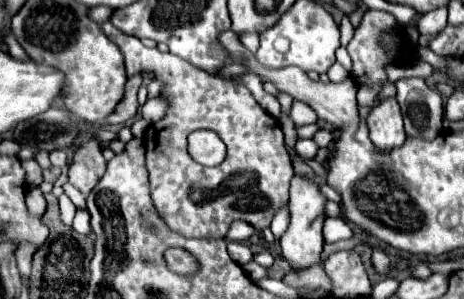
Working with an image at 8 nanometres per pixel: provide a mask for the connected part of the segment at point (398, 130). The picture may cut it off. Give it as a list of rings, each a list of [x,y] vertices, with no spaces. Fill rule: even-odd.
[[[384,99],[368,115],[370,141],[378,151],[392,151],[402,147],[406,133],[402,127],[402,113],[396,99]]]

